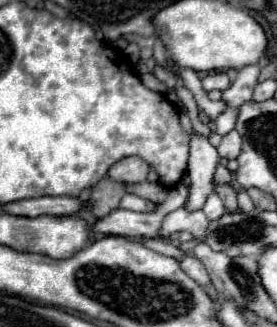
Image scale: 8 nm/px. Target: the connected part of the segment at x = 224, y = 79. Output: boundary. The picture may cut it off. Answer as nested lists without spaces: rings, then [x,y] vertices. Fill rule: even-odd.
[[[211,73],[211,75],[203,77],[203,87],[205,87],[205,91],[213,91],[213,89],[223,91],[223,89],[227,89],[229,85],[231,85],[231,81],[229,81],[227,73]]]

